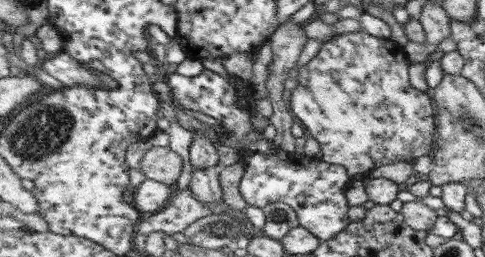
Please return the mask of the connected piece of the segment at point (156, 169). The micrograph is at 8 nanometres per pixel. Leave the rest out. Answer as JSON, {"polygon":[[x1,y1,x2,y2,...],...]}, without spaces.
{"polygon":[[154,146,141,161,141,170,148,178,173,187,182,175,184,159,170,146]]}

